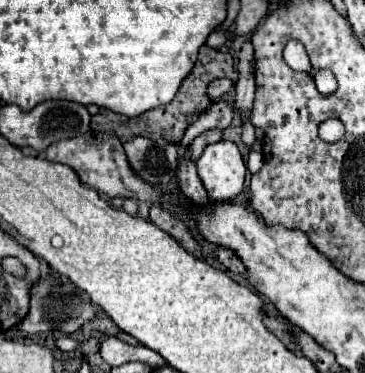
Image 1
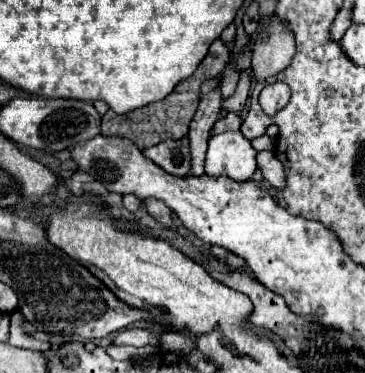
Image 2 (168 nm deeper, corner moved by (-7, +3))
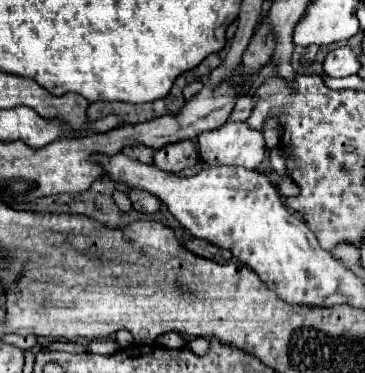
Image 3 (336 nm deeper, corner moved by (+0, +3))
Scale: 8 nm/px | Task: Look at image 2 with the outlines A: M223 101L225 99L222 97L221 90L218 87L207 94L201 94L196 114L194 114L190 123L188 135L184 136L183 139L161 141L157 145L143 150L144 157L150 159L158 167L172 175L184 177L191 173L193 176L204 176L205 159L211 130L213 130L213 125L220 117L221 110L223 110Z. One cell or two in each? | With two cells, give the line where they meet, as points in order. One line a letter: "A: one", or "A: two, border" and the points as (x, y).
A: two, border (187, 136), (190, 151), (190, 172)

